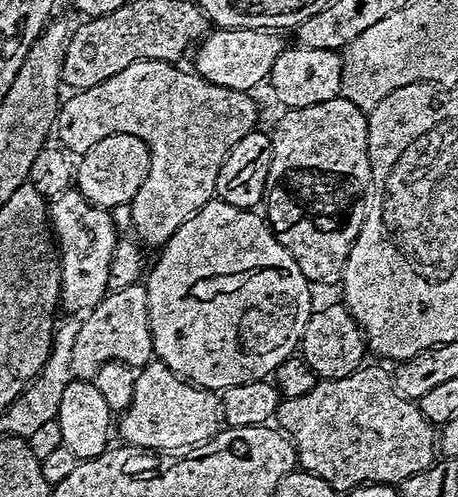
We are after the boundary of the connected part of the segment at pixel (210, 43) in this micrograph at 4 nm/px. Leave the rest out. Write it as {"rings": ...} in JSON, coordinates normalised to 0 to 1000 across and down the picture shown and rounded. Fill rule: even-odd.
{"rings":[[[467,54],[428,91],[432,153],[459,161],[469,173],[487,173],[504,181],[544,185],[559,169],[576,171],[587,159],[592,133],[600,133],[600,117],[609,117],[618,82],[605,64],[587,64],[574,56],[478,56]]]}

